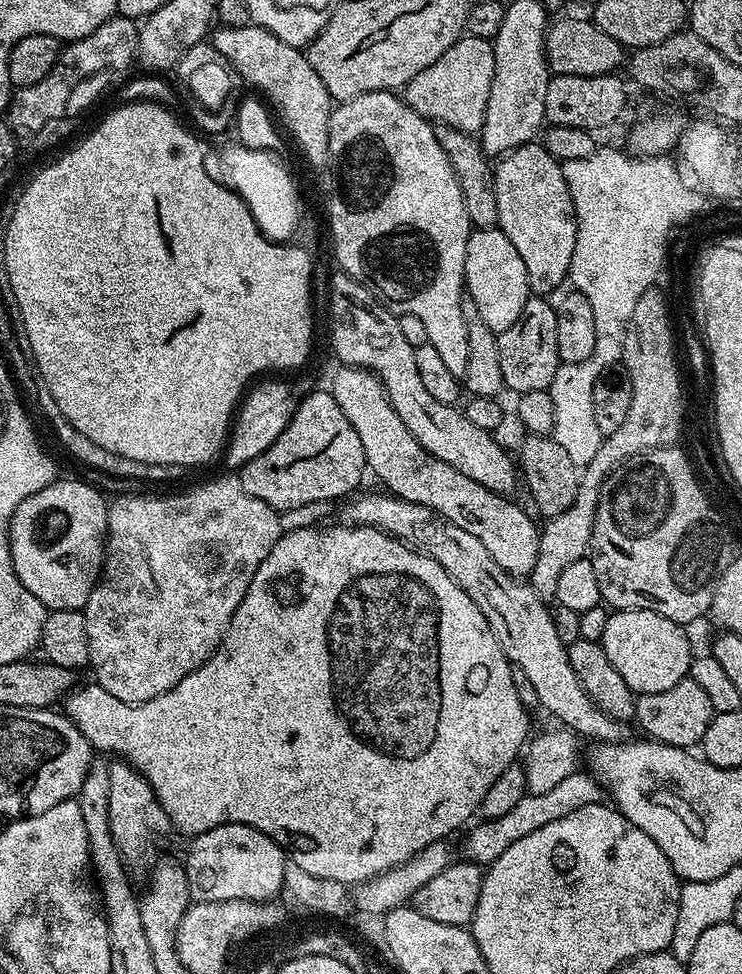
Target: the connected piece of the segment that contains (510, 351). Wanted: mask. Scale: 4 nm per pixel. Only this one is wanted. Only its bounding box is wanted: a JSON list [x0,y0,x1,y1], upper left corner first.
[496,298,562,393]

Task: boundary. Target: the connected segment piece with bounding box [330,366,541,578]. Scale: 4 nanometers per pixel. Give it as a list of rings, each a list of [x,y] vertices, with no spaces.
[[[347,366],[337,367],[336,377],[332,380],[330,391],[334,402],[346,414],[346,418],[362,438],[362,450],[367,467],[385,484],[387,491],[393,496],[399,496],[402,500],[408,500],[412,504],[421,504],[431,512],[439,514],[448,523],[466,530],[466,534],[474,534],[490,550],[490,558],[498,562],[498,566],[503,572],[515,578],[531,577],[536,559],[540,556],[540,534],[541,529],[536,528],[536,524],[519,508],[516,504],[511,504],[507,500],[508,496],[499,492],[492,492],[486,486],[474,482],[474,478],[466,478],[454,466],[434,458],[417,440],[412,437],[410,430],[402,426],[402,418],[390,406],[388,395],[384,392],[383,386],[375,376],[365,372],[360,368],[349,368]]]

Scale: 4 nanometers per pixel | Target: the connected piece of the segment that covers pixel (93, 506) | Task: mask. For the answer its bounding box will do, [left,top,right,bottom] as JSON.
[6,478,109,612]

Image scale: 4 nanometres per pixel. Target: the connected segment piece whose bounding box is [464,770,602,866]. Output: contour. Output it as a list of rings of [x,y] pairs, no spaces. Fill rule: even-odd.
[[[573,770],[569,776],[562,778],[562,782],[558,782],[558,786],[546,790],[546,794],[534,794],[533,796],[525,794],[518,802],[518,806],[514,806],[514,810],[510,810],[510,814],[502,814],[502,818],[481,819],[480,825],[464,840],[464,852],[468,855],[465,857],[474,864],[490,865],[505,850],[510,850],[510,846],[514,846],[514,842],[518,842],[518,838],[526,838],[526,834],[534,834],[534,830],[546,826],[546,822],[556,822],[558,818],[564,818],[570,810],[601,803],[600,785],[590,774],[580,771]]]

